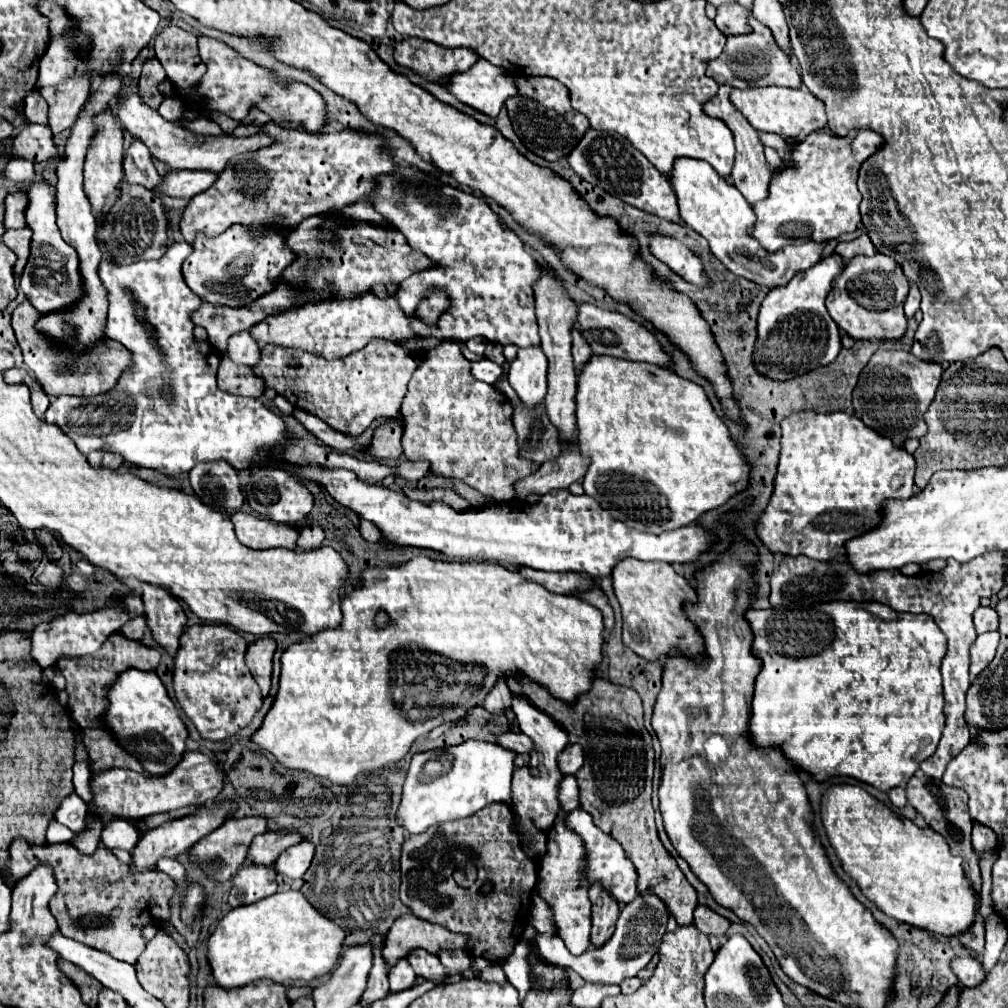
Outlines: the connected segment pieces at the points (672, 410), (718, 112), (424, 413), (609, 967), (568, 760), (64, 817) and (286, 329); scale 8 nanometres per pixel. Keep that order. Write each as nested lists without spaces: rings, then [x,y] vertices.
[[[592,355],[578,373],[576,407],[578,407],[578,411],[576,411],[576,417],[578,417],[578,451],[582,457],[590,459],[588,471],[582,479],[584,493],[594,497],[604,511],[608,511],[614,519],[620,519],[630,529],[638,529],[638,531],[646,531],[646,533],[662,533],[662,531],[672,531],[672,529],[684,527],[684,525],[696,521],[704,511],[710,511],[710,509],[724,505],[736,491],[744,489],[744,485],[748,481],[748,471],[750,471],[748,463],[742,459],[736,443],[730,439],[728,427],[714,413],[704,389],[700,385],[676,375],[672,369],[658,369],[658,365],[636,363],[636,361],[620,361],[618,357]]]
[[[722,85],[716,93],[714,99],[710,99],[706,105],[704,105],[704,111],[710,115],[710,117],[718,117],[722,119],[728,129],[734,133],[734,139],[736,139],[736,161],[734,161],[734,169],[732,169],[732,183],[736,185],[736,189],[746,197],[748,203],[756,203],[760,199],[764,199],[768,195],[768,183],[770,183],[770,167],[764,159],[764,145],[760,141],[760,135],[756,129],[750,127],[750,123],[744,119],[742,113],[738,113],[738,109],[732,105],[730,101],[730,91],[732,87],[730,85]]]
[[[442,343],[424,355],[402,403],[402,449],[406,459],[428,461],[430,473],[460,479],[494,501],[514,497],[514,481],[534,473],[536,463],[518,457],[512,405],[492,385],[470,375],[470,363],[456,343]]]
[[[638,895],[632,903],[624,905],[620,911],[620,919],[616,923],[616,931],[598,949],[588,949],[582,955],[572,955],[566,949],[562,939],[556,933],[540,933],[536,943],[542,957],[553,964],[570,967],[576,971],[586,983],[606,983],[606,985],[620,985],[626,977],[634,977],[640,969],[644,969],[652,955],[660,947],[660,939],[666,933],[666,921],[668,921],[668,909],[666,905],[654,897],[654,895]]]
[[[568,745],[558,757],[558,765],[564,775],[578,773],[580,765],[584,765],[584,749],[580,749],[580,745]]]
[[[72,793],[62,801],[54,813],[54,818],[60,824],[70,827],[74,833],[78,833],[84,827],[86,813],[88,813],[86,803],[76,793]]]
[[[398,285],[388,289],[388,299],[380,299],[370,291],[354,299],[338,299],[338,301],[328,299],[328,301],[308,303],[296,309],[280,311],[278,315],[268,315],[264,321],[252,325],[250,333],[260,347],[274,343],[274,345],[292,347],[292,349],[304,349],[312,355],[324,357],[326,361],[342,359],[354,351],[360,351],[374,337],[382,337],[390,341],[410,339],[414,335],[408,327],[408,321],[402,309],[396,303],[396,297],[394,297],[396,289]]]

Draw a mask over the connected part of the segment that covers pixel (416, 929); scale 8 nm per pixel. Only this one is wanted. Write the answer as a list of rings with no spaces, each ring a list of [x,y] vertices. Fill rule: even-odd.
[[[414,913],[400,915],[386,935],[384,957],[388,965],[394,965],[400,957],[406,957],[408,951],[422,947],[430,953],[438,953],[440,949],[466,949],[468,937],[464,933],[448,933],[448,929],[440,925],[432,925],[430,921],[420,921]]]

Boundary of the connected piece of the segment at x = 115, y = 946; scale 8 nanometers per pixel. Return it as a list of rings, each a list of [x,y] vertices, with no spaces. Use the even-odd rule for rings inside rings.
[[[16,839],[10,847],[10,861],[6,867],[10,879],[18,881],[28,875],[36,865],[36,857],[42,857],[54,867],[58,891],[50,901],[50,911],[56,917],[60,931],[74,941],[106,951],[114,959],[134,965],[146,947],[140,917],[146,915],[152,925],[170,919],[170,899],[178,885],[162,871],[130,873],[128,865],[122,865],[104,845],[92,855],[84,855],[72,843],[30,847],[24,839]]]

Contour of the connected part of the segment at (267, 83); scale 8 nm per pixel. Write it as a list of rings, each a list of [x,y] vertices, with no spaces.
[[[204,35],[198,38],[199,55],[206,63],[207,69],[200,83],[194,85],[188,95],[182,95],[182,99],[186,99],[188,109],[200,111],[202,107],[204,113],[222,113],[236,121],[244,121],[250,115],[250,109],[258,107],[278,125],[300,123],[300,127],[308,133],[320,133],[320,129],[324,129],[328,121],[328,111],[326,101],[318,91],[298,81],[288,81],[286,85],[278,79],[276,71],[256,65],[250,59],[244,59],[230,45]]]

